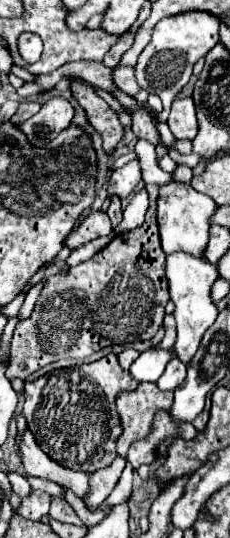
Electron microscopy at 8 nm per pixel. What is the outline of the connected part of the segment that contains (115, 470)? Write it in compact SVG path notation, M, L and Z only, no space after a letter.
M116 456L116 460L108 468L102 468L102 470L96 470L94 474L90 474L90 484L92 484L92 490L90 490L92 496L88 500L90 510L100 506L110 496L110 492L114 490L114 486L120 480L122 470L124 470L124 458Z

